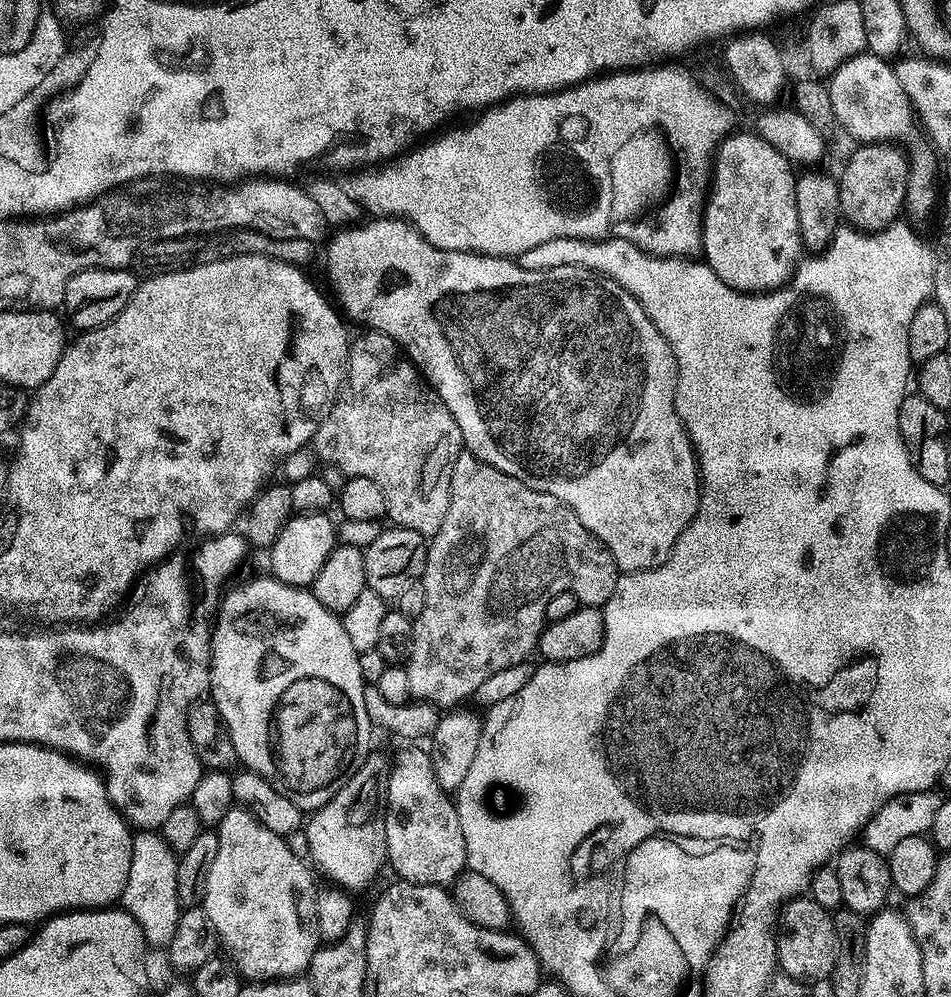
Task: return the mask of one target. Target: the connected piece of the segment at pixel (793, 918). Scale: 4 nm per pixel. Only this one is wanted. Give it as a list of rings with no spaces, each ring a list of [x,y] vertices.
[[[810,898],[789,900],[783,907],[780,923],[776,933],[776,963],[781,973],[793,976],[796,980],[824,980],[833,975],[836,963],[840,961],[840,947],[838,946],[838,930],[833,913],[827,908],[818,906]]]

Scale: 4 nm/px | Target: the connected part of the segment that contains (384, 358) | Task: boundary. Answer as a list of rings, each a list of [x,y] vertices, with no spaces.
[[[364,330],[361,333],[347,349],[344,386],[324,419],[315,425],[311,447],[316,447],[321,465],[336,466],[347,477],[374,478],[386,494],[387,519],[393,525],[431,538],[438,534],[450,506],[452,467],[464,448],[462,430],[458,430],[454,414],[450,414],[442,398],[438,398],[412,361],[400,351],[394,338],[385,332]]]

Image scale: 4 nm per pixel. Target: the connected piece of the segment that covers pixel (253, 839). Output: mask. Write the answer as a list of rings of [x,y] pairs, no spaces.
[[[234,806],[226,818],[215,825],[214,831],[218,838],[218,854],[214,854],[210,874],[206,874],[202,907],[212,923],[213,933],[218,937],[219,947],[221,944],[228,951],[227,959],[245,981],[303,977],[314,954],[322,946],[316,913],[318,884],[312,881],[313,869],[303,859],[294,856],[285,837],[274,834],[274,830],[266,830],[266,826],[259,824],[245,808]]]

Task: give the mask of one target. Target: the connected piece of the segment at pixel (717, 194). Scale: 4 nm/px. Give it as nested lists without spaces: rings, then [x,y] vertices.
[[[733,131],[717,148],[714,175],[702,209],[702,256],[735,292],[774,292],[791,281],[802,259],[794,202],[796,178],[792,161],[755,131]]]

